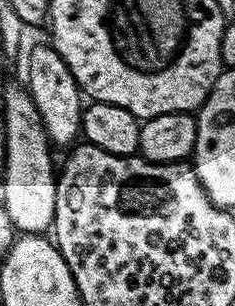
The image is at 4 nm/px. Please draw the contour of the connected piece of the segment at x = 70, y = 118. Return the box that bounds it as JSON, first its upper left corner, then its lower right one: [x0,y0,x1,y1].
[25,43,81,146]

